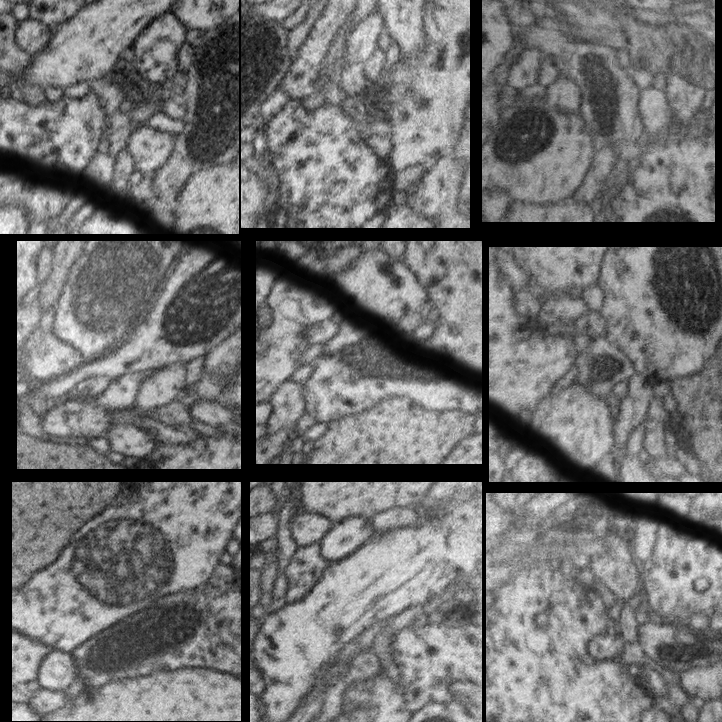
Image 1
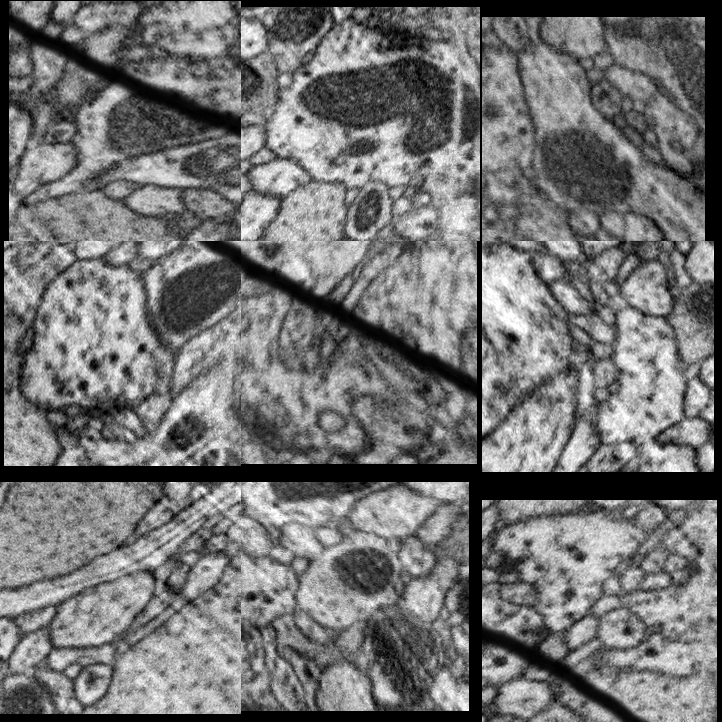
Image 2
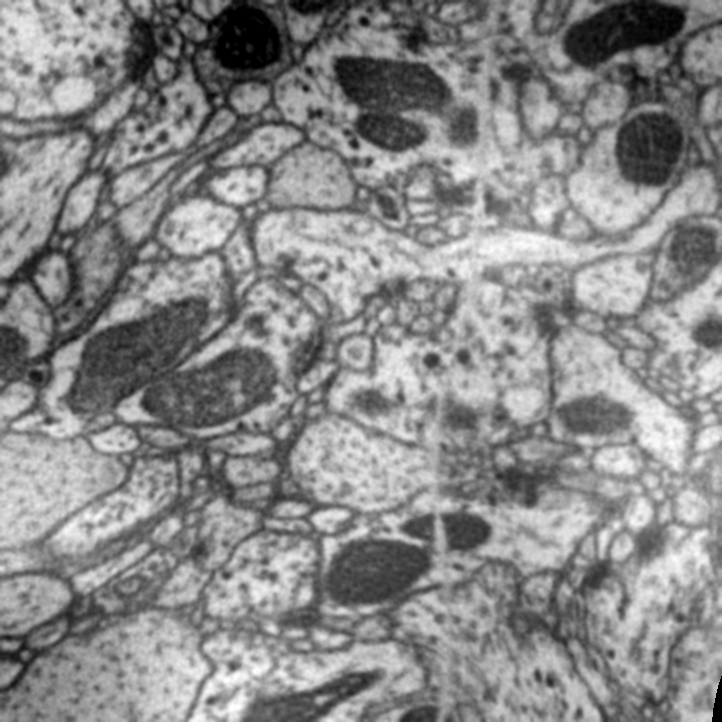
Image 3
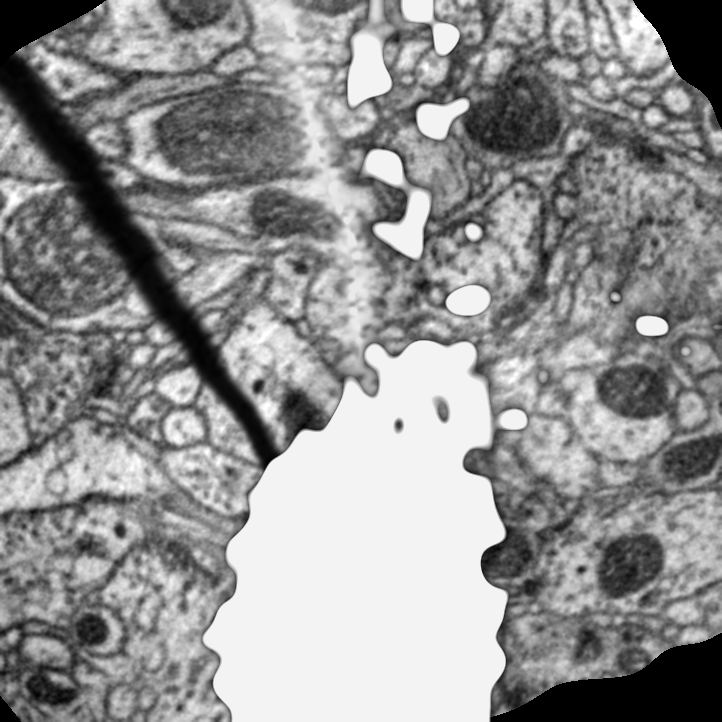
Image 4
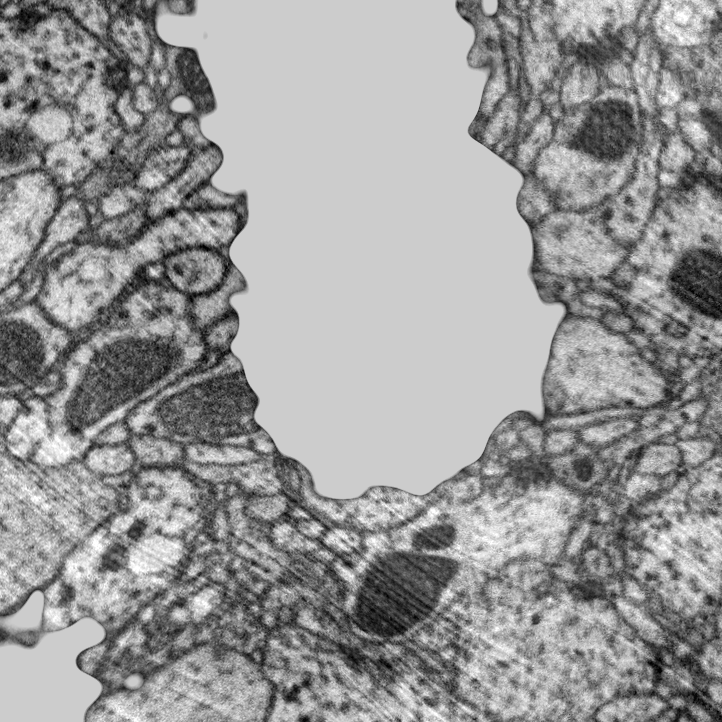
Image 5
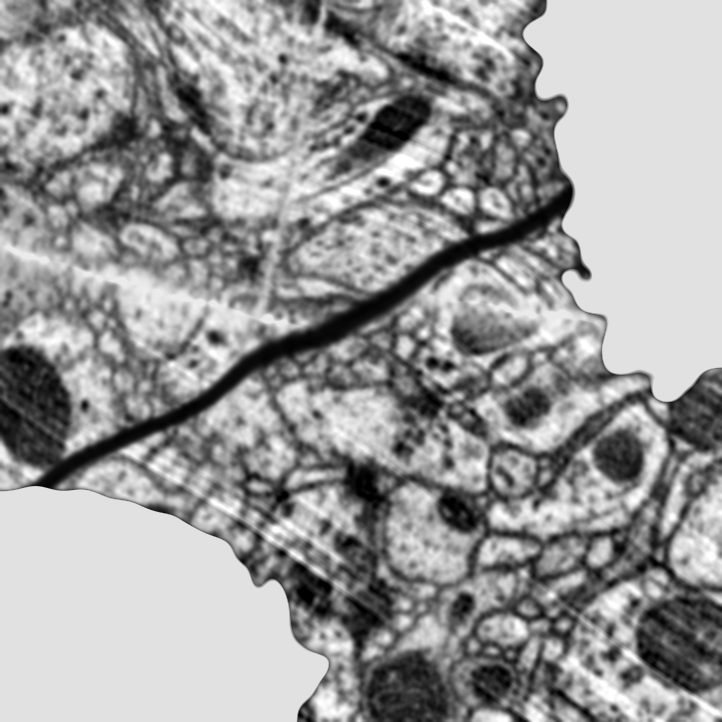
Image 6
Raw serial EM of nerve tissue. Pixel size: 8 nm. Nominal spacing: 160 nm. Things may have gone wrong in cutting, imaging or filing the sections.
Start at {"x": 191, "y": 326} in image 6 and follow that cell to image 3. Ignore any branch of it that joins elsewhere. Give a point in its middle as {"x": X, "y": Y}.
{"x": 604, "y": 406}

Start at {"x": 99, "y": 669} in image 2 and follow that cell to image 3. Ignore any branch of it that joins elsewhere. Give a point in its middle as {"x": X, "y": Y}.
{"x": 0, "y": 676}

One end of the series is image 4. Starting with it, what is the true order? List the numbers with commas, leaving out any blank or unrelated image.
4, 1, 6, 5, 3, 2

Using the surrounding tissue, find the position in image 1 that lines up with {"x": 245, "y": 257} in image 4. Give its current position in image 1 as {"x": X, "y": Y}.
{"x": 229, "y": 349}

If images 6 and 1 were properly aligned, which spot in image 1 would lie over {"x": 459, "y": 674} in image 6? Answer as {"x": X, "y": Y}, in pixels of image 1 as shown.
{"x": 197, "y": 90}

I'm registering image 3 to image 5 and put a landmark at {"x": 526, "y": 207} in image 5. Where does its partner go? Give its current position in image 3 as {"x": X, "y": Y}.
{"x": 553, "y": 236}

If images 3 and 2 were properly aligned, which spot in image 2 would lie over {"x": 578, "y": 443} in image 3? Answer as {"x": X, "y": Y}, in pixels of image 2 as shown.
{"x": 565, "y": 203}

